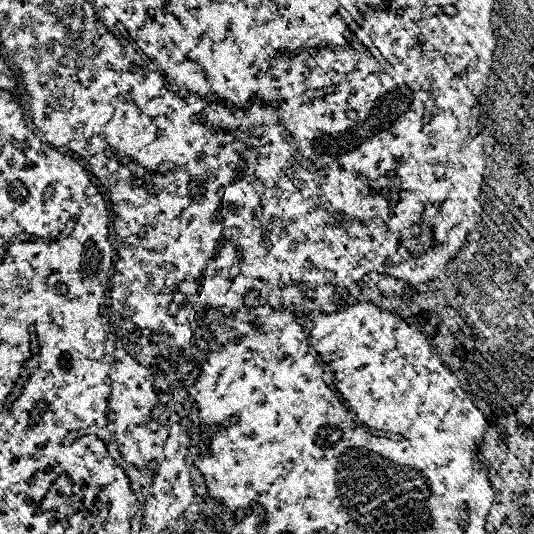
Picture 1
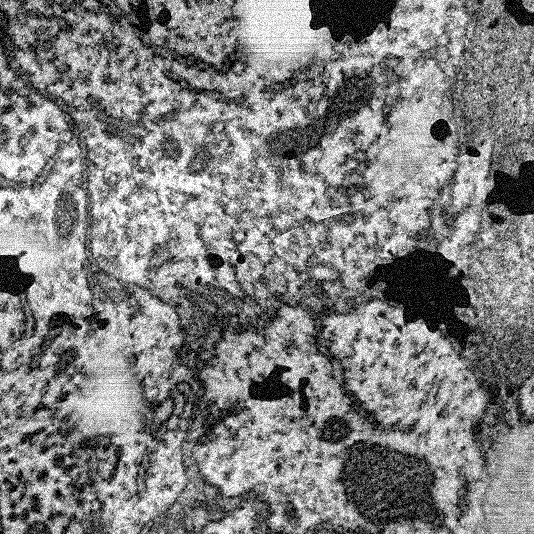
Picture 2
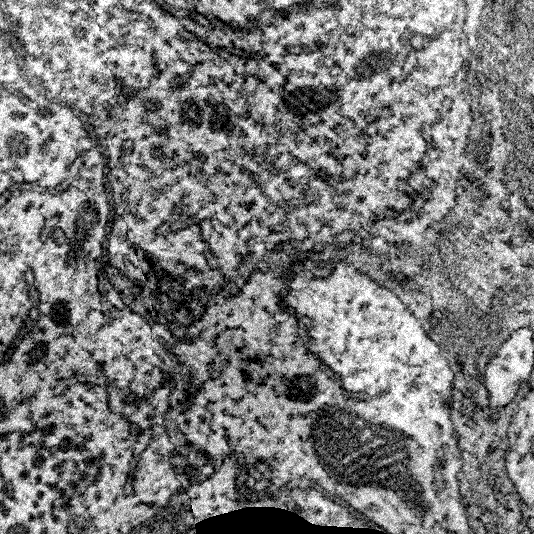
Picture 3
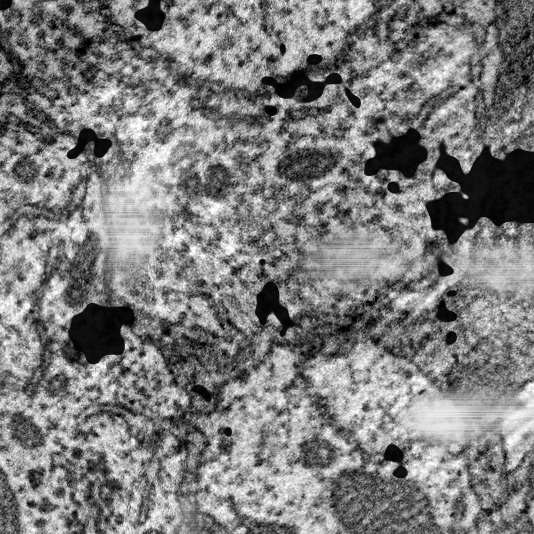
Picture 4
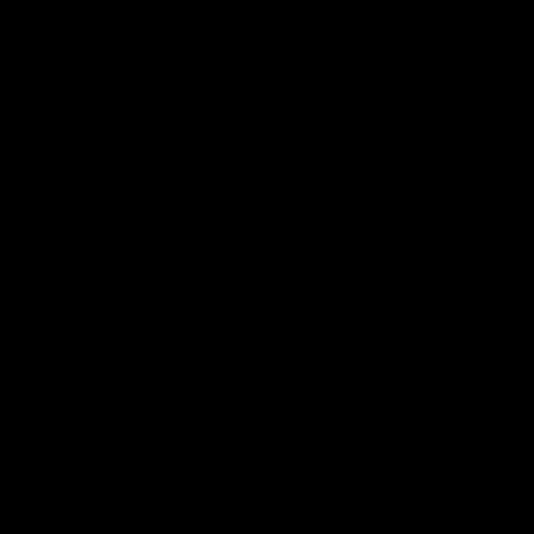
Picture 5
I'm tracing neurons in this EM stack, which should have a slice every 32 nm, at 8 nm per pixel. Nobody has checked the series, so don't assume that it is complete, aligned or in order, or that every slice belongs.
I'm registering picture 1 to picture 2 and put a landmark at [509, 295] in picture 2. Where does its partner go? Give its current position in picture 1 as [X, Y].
[496, 315]

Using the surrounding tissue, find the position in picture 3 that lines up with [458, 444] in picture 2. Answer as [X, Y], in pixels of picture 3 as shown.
[432, 419]

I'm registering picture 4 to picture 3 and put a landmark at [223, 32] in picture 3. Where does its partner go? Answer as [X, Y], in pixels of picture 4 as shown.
[233, 98]

